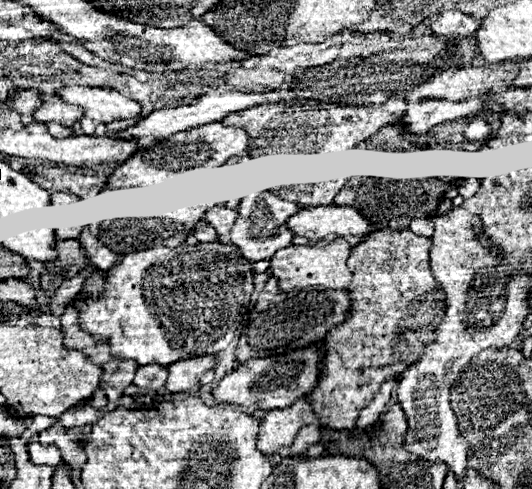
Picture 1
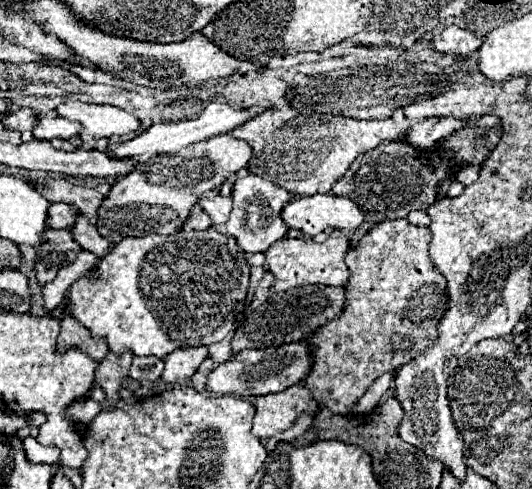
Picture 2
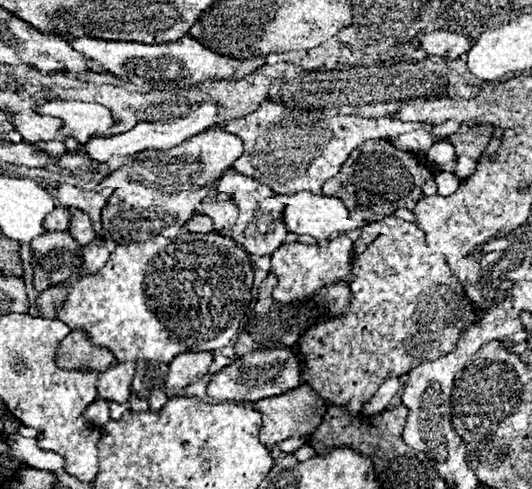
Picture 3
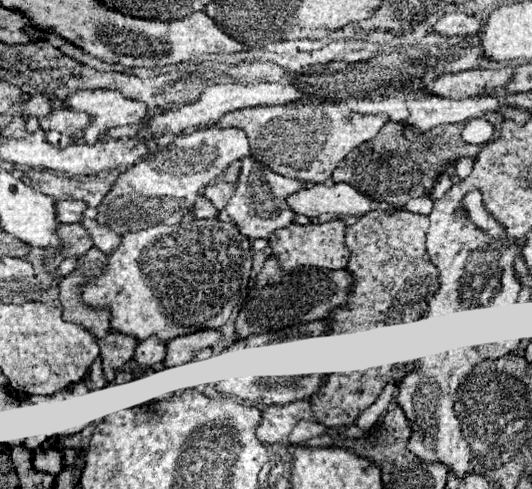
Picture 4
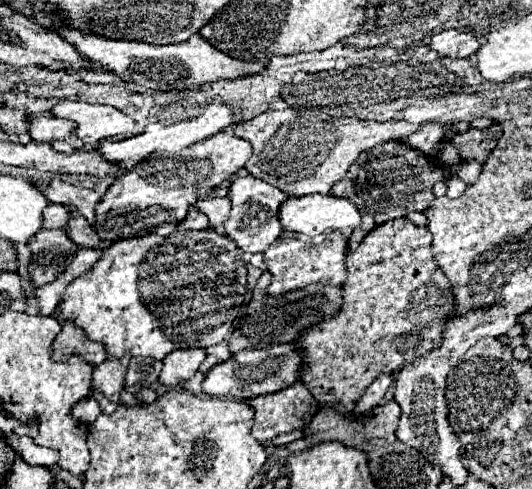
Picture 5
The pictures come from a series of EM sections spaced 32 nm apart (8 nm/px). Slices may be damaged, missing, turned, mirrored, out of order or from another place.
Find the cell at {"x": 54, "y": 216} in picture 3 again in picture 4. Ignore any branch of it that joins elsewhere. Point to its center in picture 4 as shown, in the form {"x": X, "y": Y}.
{"x": 68, "y": 212}

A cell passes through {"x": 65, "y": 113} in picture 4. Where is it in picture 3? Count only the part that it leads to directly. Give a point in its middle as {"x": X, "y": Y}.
{"x": 36, "y": 129}

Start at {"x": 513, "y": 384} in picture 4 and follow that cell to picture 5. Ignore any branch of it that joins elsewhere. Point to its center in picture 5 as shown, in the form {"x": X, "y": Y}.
{"x": 507, "y": 421}

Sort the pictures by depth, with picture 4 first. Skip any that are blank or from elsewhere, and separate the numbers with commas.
4, 1, 2, 5, 3

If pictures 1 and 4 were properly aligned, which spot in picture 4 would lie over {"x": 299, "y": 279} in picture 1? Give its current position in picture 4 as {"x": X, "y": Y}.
{"x": 296, "y": 260}

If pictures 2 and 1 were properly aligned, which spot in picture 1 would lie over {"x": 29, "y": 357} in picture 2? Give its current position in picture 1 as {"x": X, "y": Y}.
{"x": 31, "y": 365}

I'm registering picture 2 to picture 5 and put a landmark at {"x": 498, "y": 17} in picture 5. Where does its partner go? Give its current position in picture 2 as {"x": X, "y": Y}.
{"x": 498, "y": 17}

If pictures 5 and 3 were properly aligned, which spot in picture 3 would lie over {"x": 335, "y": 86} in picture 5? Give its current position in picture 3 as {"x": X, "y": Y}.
{"x": 327, "y": 84}

